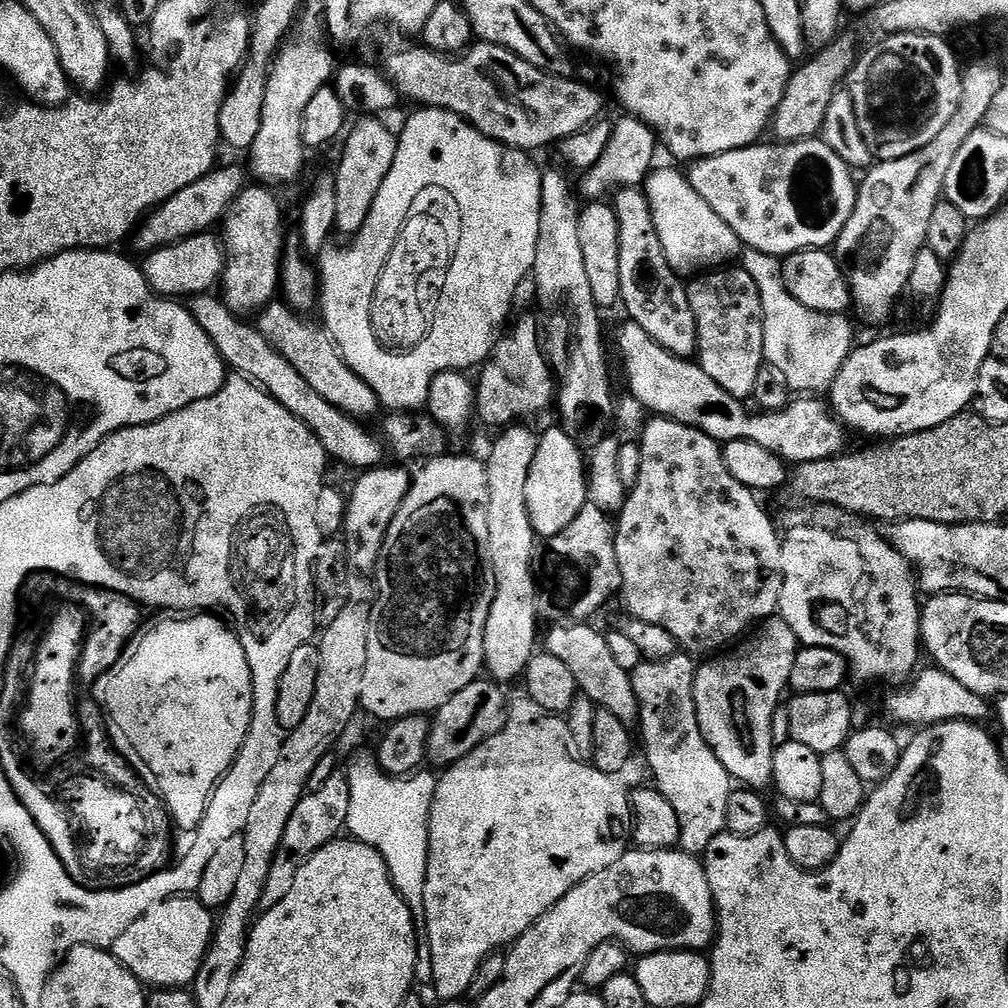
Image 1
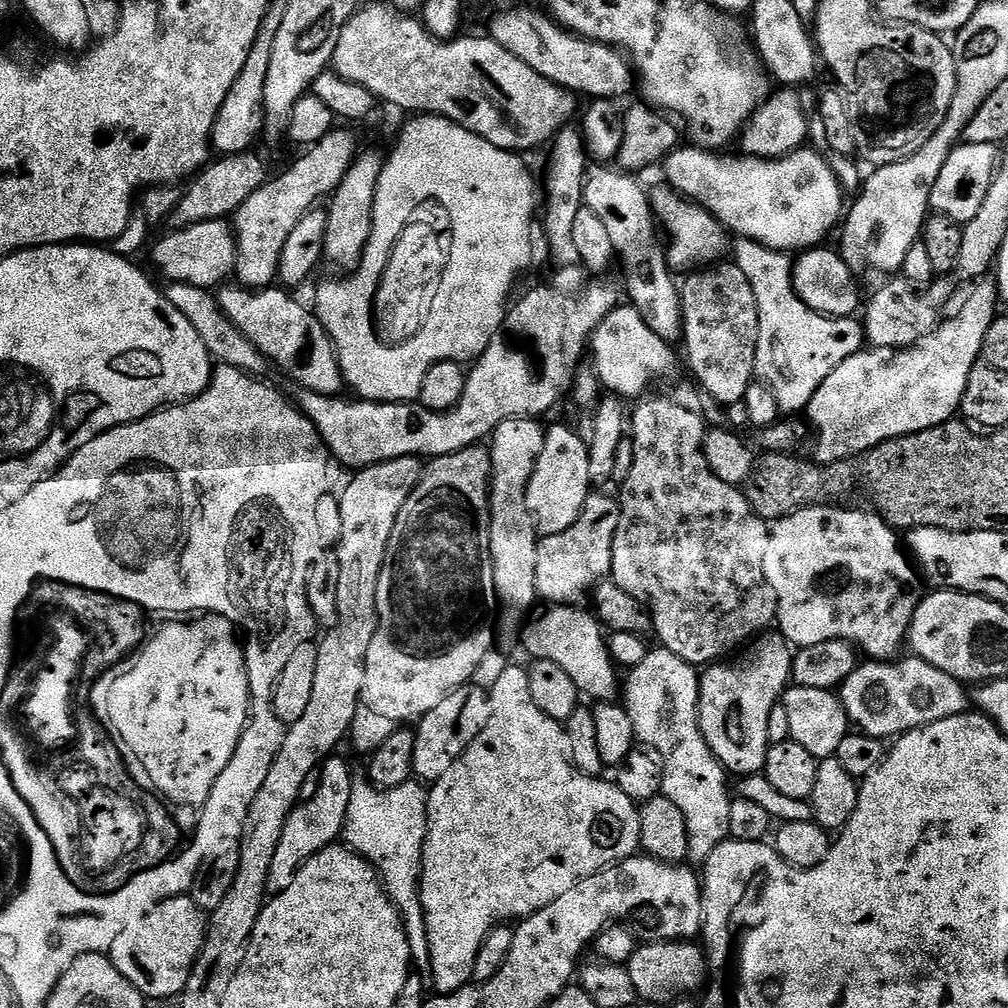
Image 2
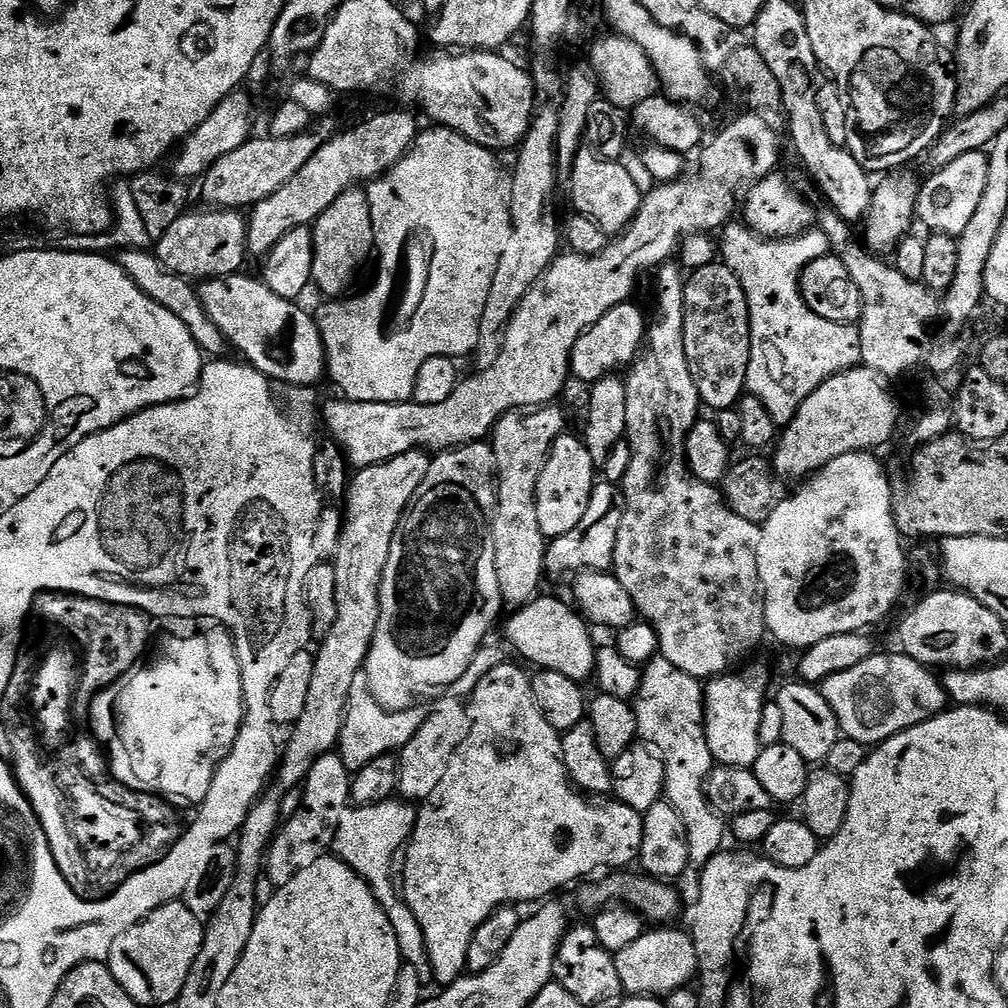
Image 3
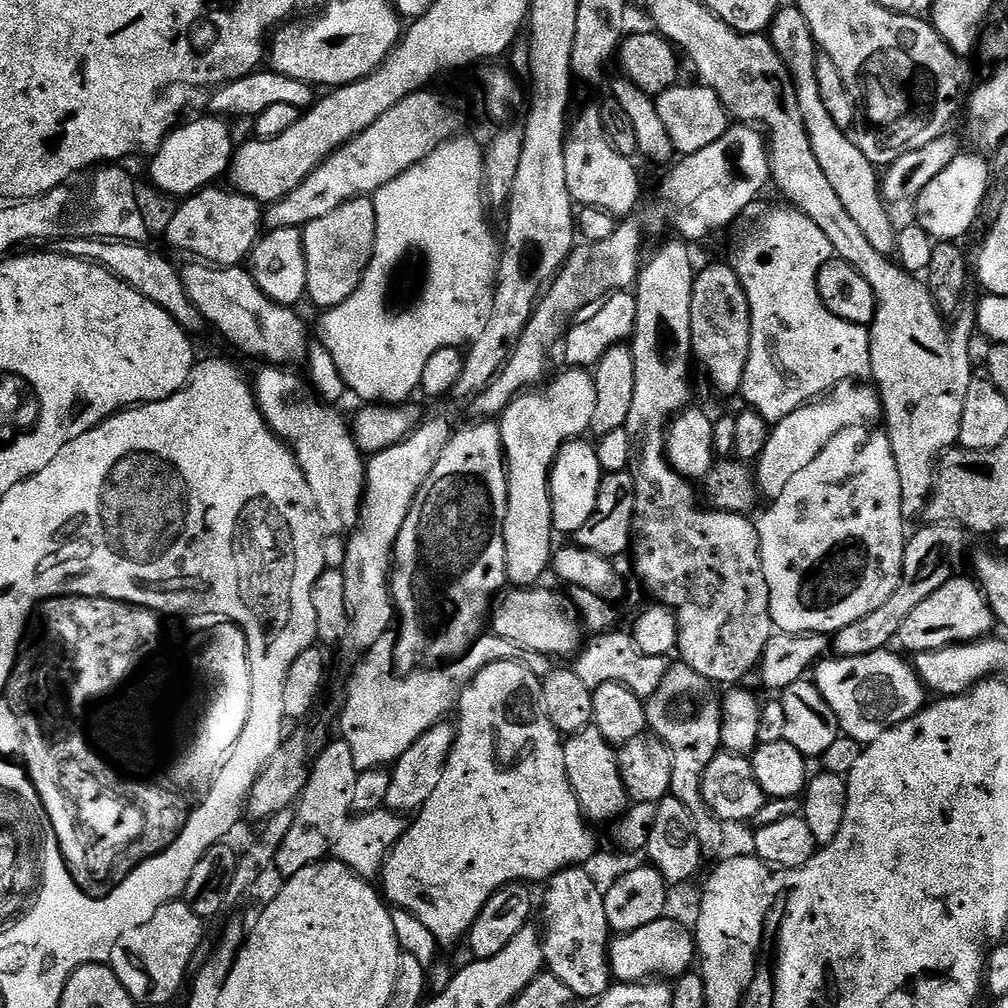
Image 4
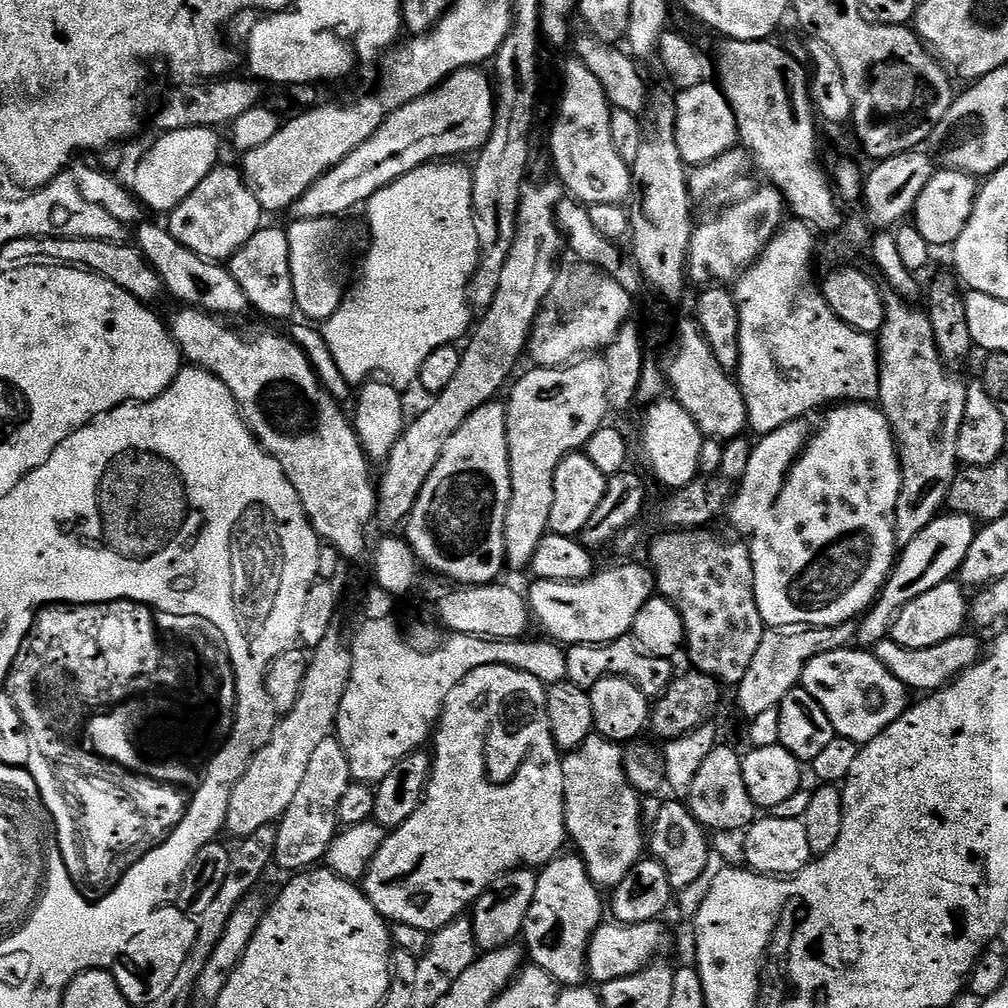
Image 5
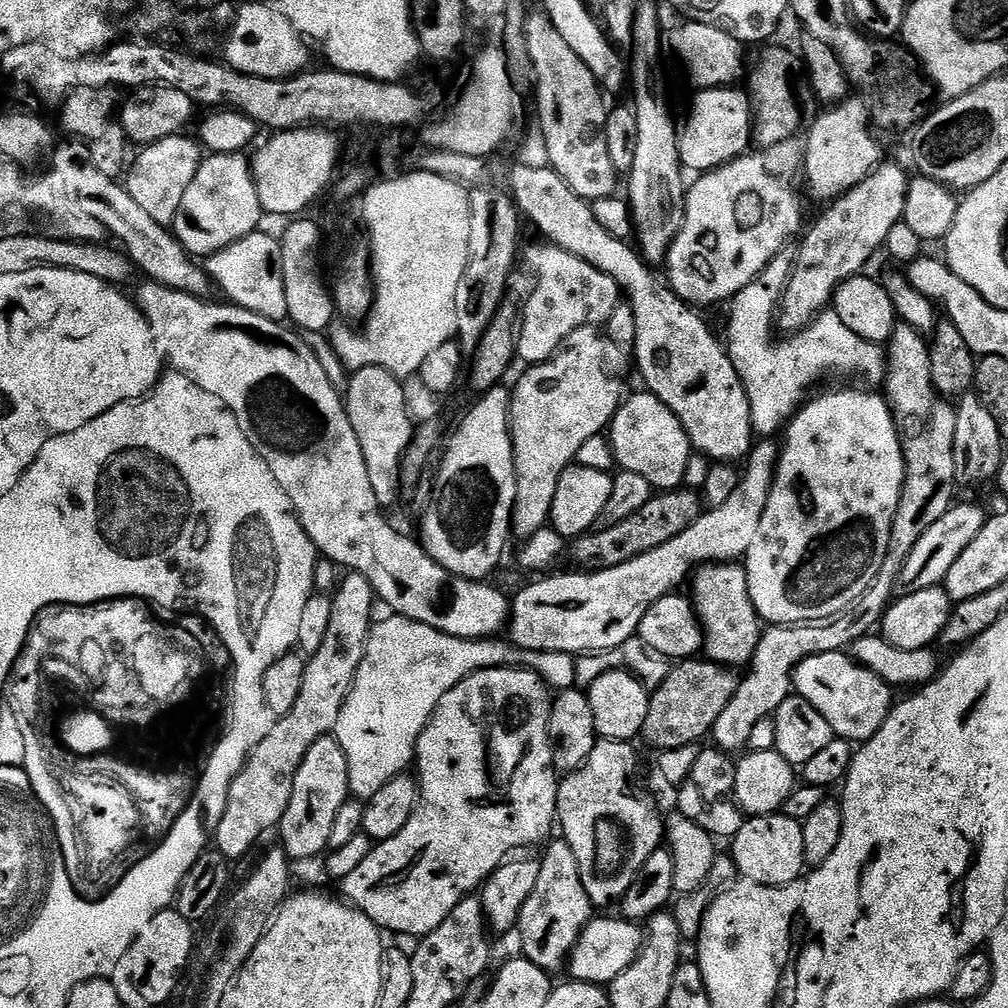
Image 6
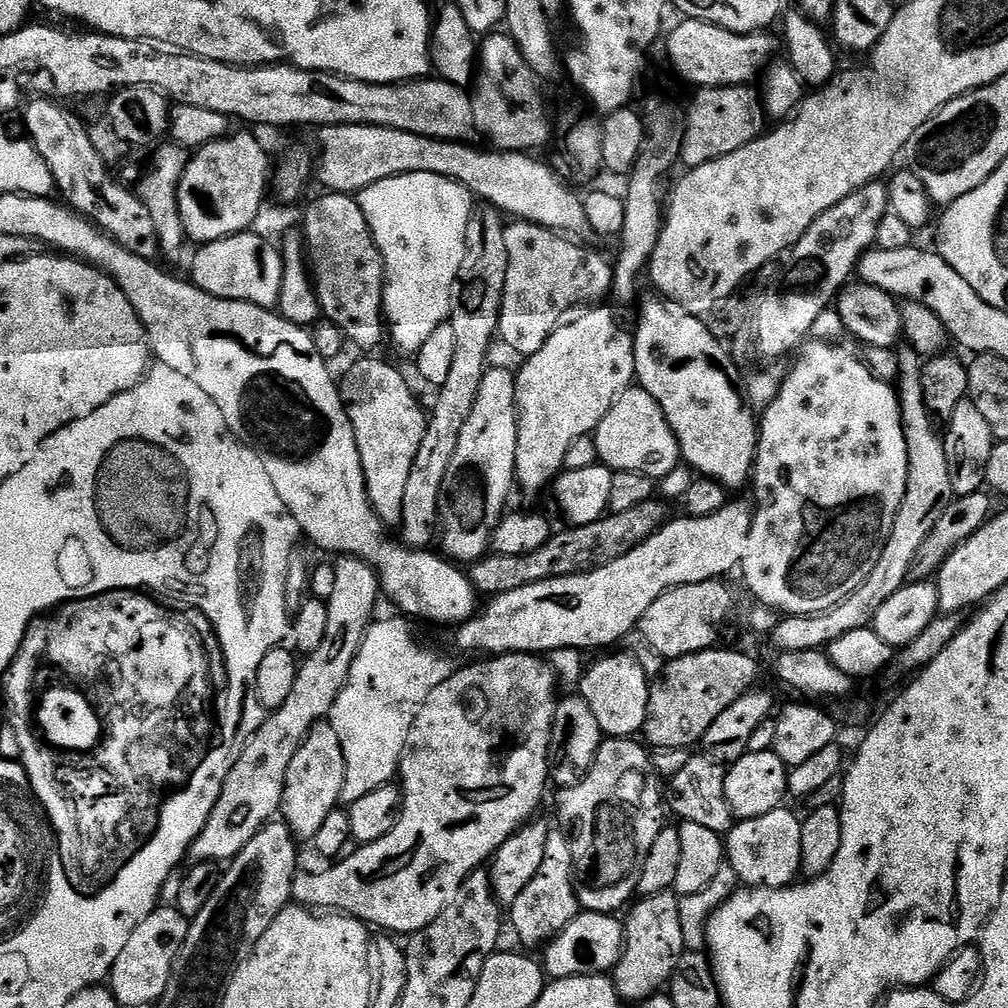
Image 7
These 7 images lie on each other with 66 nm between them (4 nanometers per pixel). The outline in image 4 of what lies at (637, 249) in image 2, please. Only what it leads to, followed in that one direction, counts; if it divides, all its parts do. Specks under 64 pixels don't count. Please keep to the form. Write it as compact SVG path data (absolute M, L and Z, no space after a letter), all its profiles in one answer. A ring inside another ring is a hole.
M599 107L588 108L571 121L568 139L564 141L566 186L577 205L628 218L635 213L632 211L640 200L640 176L635 166L608 141L608 136L610 132L604 126L604 113Z

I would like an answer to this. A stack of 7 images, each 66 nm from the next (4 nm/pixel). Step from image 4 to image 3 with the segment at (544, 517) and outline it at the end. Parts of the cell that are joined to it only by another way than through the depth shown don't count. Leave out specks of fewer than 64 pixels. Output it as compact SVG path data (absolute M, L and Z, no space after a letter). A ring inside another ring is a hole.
M541 406L531 410L507 412L490 433L498 469L494 550L498 562L498 582L504 599L508 602L527 602L533 599L541 591L540 579L546 576L546 537L542 534L542 526L538 520L536 487L552 444L566 432L564 412L556 407Z

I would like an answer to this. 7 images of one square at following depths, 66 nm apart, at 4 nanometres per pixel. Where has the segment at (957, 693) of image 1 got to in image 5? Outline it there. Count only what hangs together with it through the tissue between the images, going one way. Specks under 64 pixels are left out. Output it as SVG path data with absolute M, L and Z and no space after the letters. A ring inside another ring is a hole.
M849 646L812 658L800 684L825 710L836 735L861 746L897 721L910 706L909 689L867 649Z

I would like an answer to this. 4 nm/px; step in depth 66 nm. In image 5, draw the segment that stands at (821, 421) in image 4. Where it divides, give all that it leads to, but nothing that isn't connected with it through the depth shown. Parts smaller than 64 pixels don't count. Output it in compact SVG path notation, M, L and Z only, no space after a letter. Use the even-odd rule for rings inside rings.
M795 420L786 426L778 426L770 434L759 437L752 444L752 453L747 463L745 476L734 488L734 495L726 509L726 520L729 520L740 532L754 534L770 518L770 510L778 500L778 494L784 488L784 479L792 469L805 444L810 439L810 428L804 420Z

